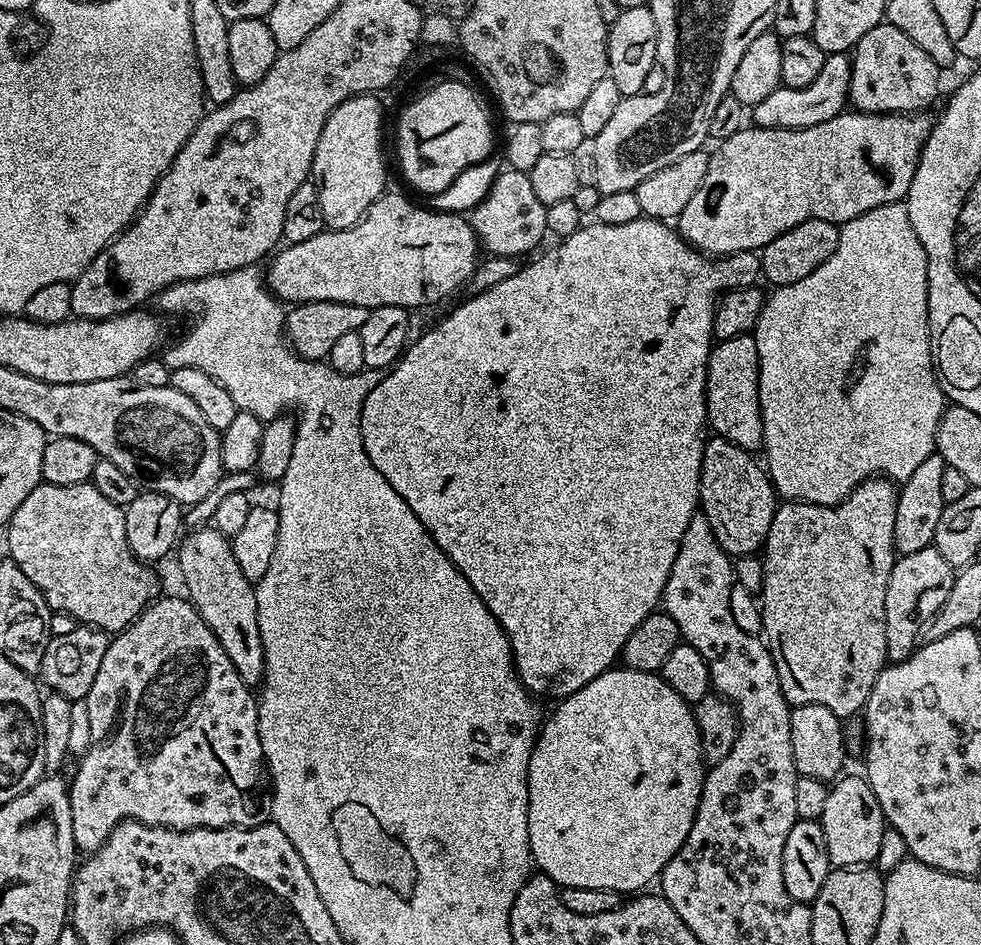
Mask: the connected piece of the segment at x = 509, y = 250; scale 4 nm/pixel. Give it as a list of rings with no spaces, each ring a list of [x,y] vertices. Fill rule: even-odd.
[[[509,167],[498,172],[489,192],[471,208],[466,219],[480,241],[481,249],[492,256],[527,257],[537,251],[535,248],[543,242],[548,232],[546,206],[538,202],[527,172],[519,172]]]

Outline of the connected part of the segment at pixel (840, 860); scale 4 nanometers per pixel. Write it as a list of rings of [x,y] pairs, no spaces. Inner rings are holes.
[[[860,774],[848,775],[841,775],[829,787],[826,810],[822,810],[819,819],[826,834],[829,861],[838,868],[868,866],[879,861],[882,832],[886,827],[884,811],[882,806],[878,806],[878,798],[874,798],[874,790],[870,790],[867,779]]]

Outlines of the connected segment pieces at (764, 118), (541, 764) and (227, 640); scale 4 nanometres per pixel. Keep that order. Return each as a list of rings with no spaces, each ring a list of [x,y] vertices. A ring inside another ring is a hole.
[[[834,52],[828,55],[818,73],[818,78],[810,86],[801,88],[776,88],[774,94],[762,98],[762,102],[751,105],[750,120],[758,128],[805,128],[818,126],[818,122],[830,122],[830,118],[840,115],[849,103],[850,74],[852,58],[848,52]]]
[[[613,666],[607,672],[594,678],[582,690],[563,697],[552,713],[540,725],[536,734],[536,745],[530,754],[528,767],[528,829],[533,865],[543,875],[551,878],[553,884],[560,888],[585,888],[586,890],[610,890],[621,894],[636,894],[648,883],[655,881],[660,872],[678,854],[698,810],[702,798],[706,765],[702,754],[702,744],[692,713],[693,705],[687,704],[665,680],[655,672],[639,672],[623,666]]]
[[[200,526],[183,537],[178,544],[180,552],[180,576],[184,579],[187,599],[196,607],[196,613],[210,626],[214,638],[222,642],[222,650],[226,650],[226,658],[234,662],[234,670],[238,670],[238,678],[249,686],[256,686],[264,678],[264,651],[262,650],[262,630],[258,630],[258,602],[253,581],[242,574],[238,561],[232,553],[232,541],[223,536],[214,526]]]

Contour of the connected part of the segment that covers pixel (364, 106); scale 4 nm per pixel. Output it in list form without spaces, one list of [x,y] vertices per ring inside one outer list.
[[[376,94],[351,96],[342,102],[326,118],[326,126],[322,126],[322,134],[318,138],[318,150],[314,150],[311,179],[318,190],[318,203],[322,205],[322,218],[325,229],[335,230],[349,228],[364,218],[366,210],[379,196],[386,191],[384,185],[384,148],[380,139],[384,136],[384,108],[380,105],[381,97]]]

